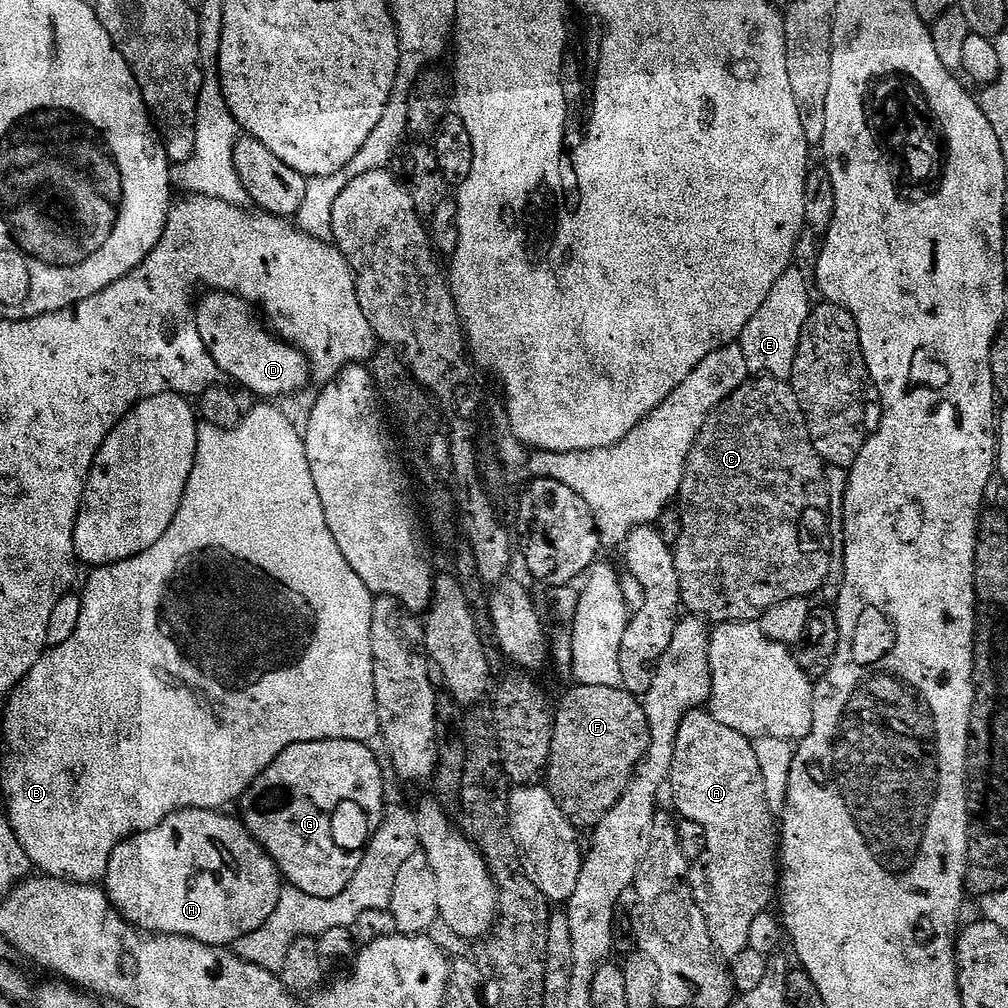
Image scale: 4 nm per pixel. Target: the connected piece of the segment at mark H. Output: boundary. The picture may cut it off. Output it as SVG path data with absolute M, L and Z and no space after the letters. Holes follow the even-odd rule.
M185 808L185 809L183 809L183 810L181 810L181 811L179 811L179 812L172 812L172 813L170 813L170 814L169 814L169 816L168 816L168 818L167 818L167 819L166 819L166 820L164 820L164 821L163 821L163 822L162 822L162 823L161 823L161 824L155 824L155 826L153 826L153 828L151 828L151 829L150 829L150 830L146 830L146 831L145 831L145 832L137 832L137 833L136 833L136 835L134 835L134 836L130 836L130 837L128 837L128 839L127 839L127 840L123 840L123 841L122 841L122 842L121 842L121 843L120 843L120 844L119 844L119 846L118 846L118 847L117 847L117 848L116 848L116 849L115 849L115 850L113 850L113 852L112 852L112 856L111 856L111 858L109 858L109 859L108 859L108 874L107 874L107 877L106 877L106 891L107 891L107 894L108 894L108 898L109 898L109 901L110 901L110 903L111 903L111 905L112 905L112 907L113 907L113 909L115 909L115 911L116 911L116 912L117 912L117 913L119 913L119 915L120 915L120 916L121 916L121 917L123 917L123 919L124 919L124 920L125 920L125 921L127 921L127 923L128 923L128 924L129 924L129 925L131 925L131 927L132 927L132 924L133 924L133 926L134 926L134 927L136 927L136 928L133 928L133 929L136 929L136 930L143 930L143 931L144 931L144 932L145 932L145 933L148 933L148 934L163 934L163 935L166 935L166 936L184 936L184 937L187 937L187 938L188 938L188 939L190 939L190 940L197 940L197 942L199 942L199 943L200 943L200 944L211 944L211 945L213 945L213 946L228 946L228 945L231 945L231 943L230 943L230 942L231 942L231 940L236 940L236 939L238 939L238 938L239 938L239 936L248 936L248 935L250 935L250 934L251 934L251 932L252 932L252 935L253 935L253 934L256 934L256 933L259 933L259 930L260 930L260 927L261 927L261 926L263 926L263 924L265 924L265 923L266 923L266 922L267 922L267 920L268 920L268 919L269 919L269 918L270 918L270 914L274 914L274 910L275 910L275 909L276 909L276 903L277 903L277 902L278 902L278 898L279 898L279 897L280 897L280 889L281 889L281 887L282 887L282 877L281 877L281 875L280 875L280 871L279 871L279 870L277 870L277 869L276 869L276 864L275 864L275 863L274 863L274 862L273 862L273 861L272 861L272 859L270 859L270 857L269 857L269 856L267 856L267 854L265 854L265 852L264 852L264 849L263 849L263 848L261 848L261 847L260 847L260 845L259 845L259 844L258 844L258 843L257 843L257 841L256 841L256 840L255 840L255 839L253 839L253 837L252 837L252 835L250 835L250 833L248 833L248 829L247 829L247 828L245 828L245 827L244 827L244 825L243 825L243 823L241 823L241 821L240 821L240 820L239 820L239 819L237 819L237 817L236 817L236 816L235 816L235 815L233 815L233 816L234 816L234 817L232 817L232 816L223 816L223 814L222 814L222 813L223 813L223 811L220 811L220 810L205 810L205 809L202 809L202 808ZM212 844L213 844L213 846L214 846L214 847L216 847L216 848L217 848L217 850L218 850L218 851L220 851L220 852L224 852L224 851L228 851L228 852L236 852L236 857L234 857L234 858L233 858L233 860L232 860L232 856L231 856L231 854L230 854L230 853L228 853L228 852L224 852L224 853L220 853L220 852L212 852ZM231 860L232 860L232 864L233 864L233 866L234 866L234 867L236 867L236 869L232 869L232 868L228 868L228 869L226 869L226 870L225 870L225 872L220 872L220 871L222 871L222 870L223 870L223 868L224 868L224 864L228 864L228 863L230 863L230 862L231 862Z

